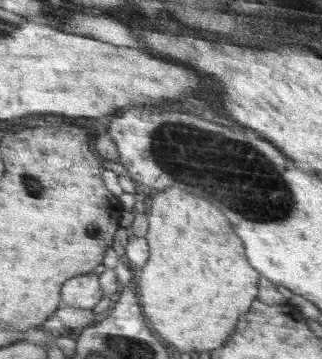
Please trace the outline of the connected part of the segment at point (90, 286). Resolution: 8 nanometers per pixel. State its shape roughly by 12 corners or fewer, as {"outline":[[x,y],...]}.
{"outline":[[96,273],[62,287],[66,307],[92,310],[102,299]]}

